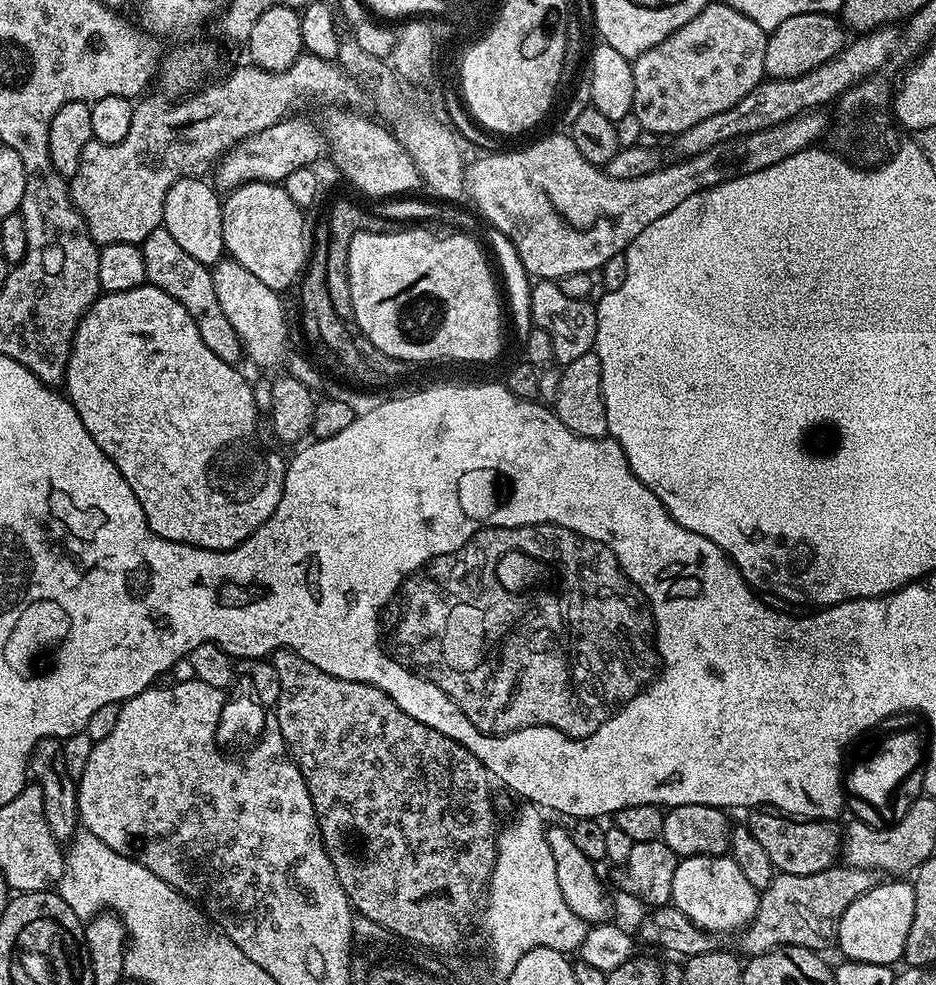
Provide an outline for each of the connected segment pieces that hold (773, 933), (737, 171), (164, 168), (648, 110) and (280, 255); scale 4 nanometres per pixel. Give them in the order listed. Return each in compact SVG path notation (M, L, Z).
M833 866L809 876L779 873L773 876L770 886L760 892L758 910L735 937L735 947L748 958L786 946L824 950L835 941L836 927L842 914L846 914L846 906L881 880L881 873L847 866Z
M824 110L801 112L778 126L718 142L718 146L710 146L710 150L702 150L702 154L677 159L677 164L665 163L642 178L625 180L610 178L603 167L582 158L571 135L548 136L517 152L492 152L481 160L473 159L467 165L467 195L471 202L473 200L476 203L477 210L489 220L487 223L501 231L514 244L530 277L559 281L566 274L595 273L607 260L627 250L634 238L638 238L646 226L650 226L650 222L658 222L662 214L670 214L670 210L686 202L690 194L698 194L739 176L766 170L766 166L774 166L774 162L790 158L790 154L798 154L803 148L813 147L821 141L818 139L827 130L828 120L830 124L829 113L828 116L826 113Z
M302 54L294 62L294 66L281 72L247 67L236 68L229 76L224 76L213 84L205 83L199 90L180 98L177 104L171 104L160 96L152 96L149 100L141 99L141 104L137 103L133 107L130 134L126 134L122 142L103 144L94 139L86 142L82 150L82 162L78 162L78 170L70 178L68 192L72 195L72 205L87 222L88 232L95 244L143 244L150 233L163 225L166 190L170 190L174 182L184 176L203 177L204 171L208 167L209 171L235 144L241 144L246 138L285 119L295 104L300 104L303 100L325 100L325 105L328 106L348 106L358 90L356 80L341 71L338 63L317 56Z
M709 2L686 26L632 60L632 113L646 130L675 138L705 118L730 110L765 79L768 33L746 14L722 2Z
M250 182L237 188L231 189L223 197L222 203L222 238L227 255L231 259L238 261L258 282L266 282L275 292L283 293L284 288L288 288L299 281L310 255L310 244L304 240L304 216L305 213L286 194L286 190L279 184L267 184L266 182Z

